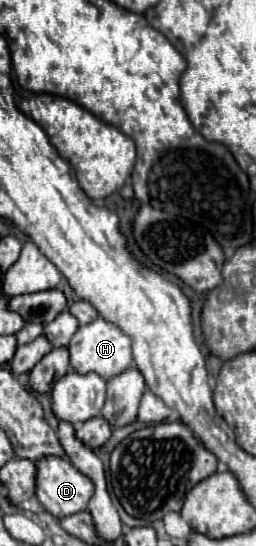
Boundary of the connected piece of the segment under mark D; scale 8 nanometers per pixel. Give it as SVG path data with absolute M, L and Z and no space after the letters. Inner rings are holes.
M46 456L44 460L36 462L36 496L38 502L46 508L56 518L64 518L68 514L76 514L80 510L86 510L88 500L94 494L94 484L80 474L68 458L58 458L58 456Z

